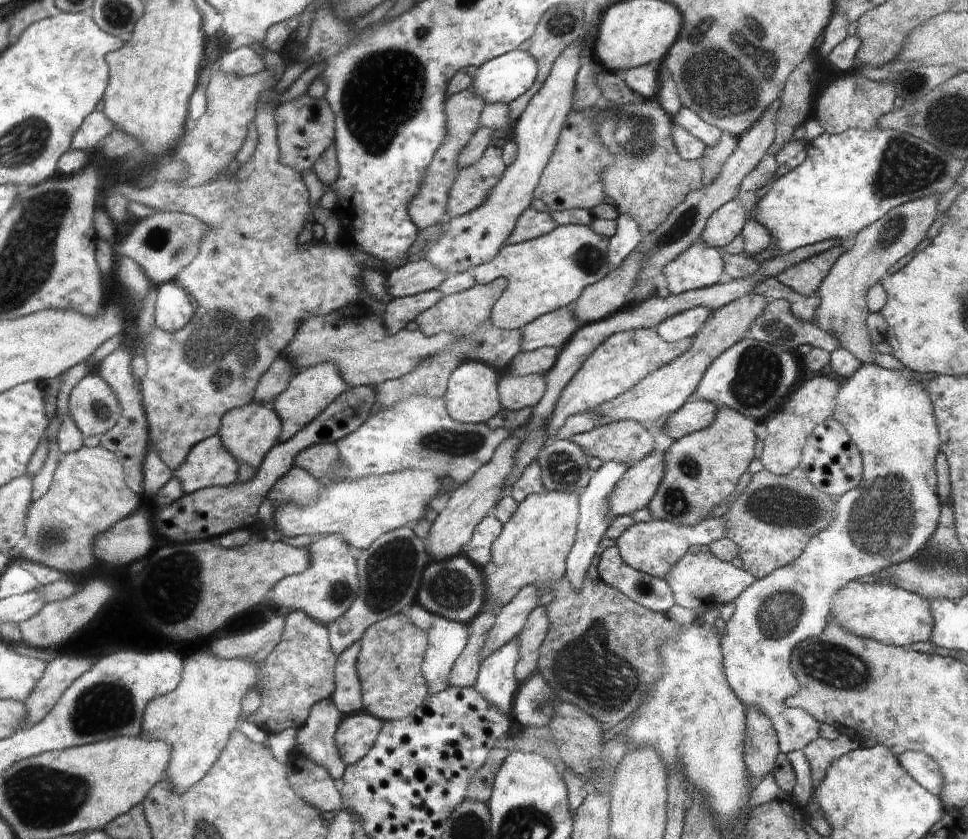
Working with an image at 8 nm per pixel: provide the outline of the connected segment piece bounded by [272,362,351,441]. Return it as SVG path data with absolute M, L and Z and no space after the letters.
M324 362L311 367L302 368L272 402L283 424L281 441L290 440L304 429L325 408L350 389L349 382L343 377L339 366L333 362Z

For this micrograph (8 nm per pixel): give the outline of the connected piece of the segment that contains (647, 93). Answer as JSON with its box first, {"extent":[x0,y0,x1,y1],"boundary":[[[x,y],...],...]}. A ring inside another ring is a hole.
{"extent":[624,62,662,99],"boundary":[[[662,62],[648,63],[626,71],[624,80],[626,84],[641,97],[652,99],[657,97],[660,84]]]}

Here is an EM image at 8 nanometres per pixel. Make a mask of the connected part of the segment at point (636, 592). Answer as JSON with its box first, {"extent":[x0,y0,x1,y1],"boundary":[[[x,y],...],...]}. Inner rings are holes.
{"extent":[597,545,676,613],"boundary":[[[616,545],[600,551],[597,568],[602,582],[646,608],[666,613],[676,603],[666,580],[640,572],[626,564]]]}

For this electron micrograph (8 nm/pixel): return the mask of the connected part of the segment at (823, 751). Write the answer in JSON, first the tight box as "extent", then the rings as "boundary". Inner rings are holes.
{"extent":[803,734,858,792],"boundary":[[[841,734],[835,740],[818,737],[808,747],[803,748],[804,756],[811,766],[813,792],[825,779],[827,768],[843,754],[854,749],[858,743],[858,740]]]}

